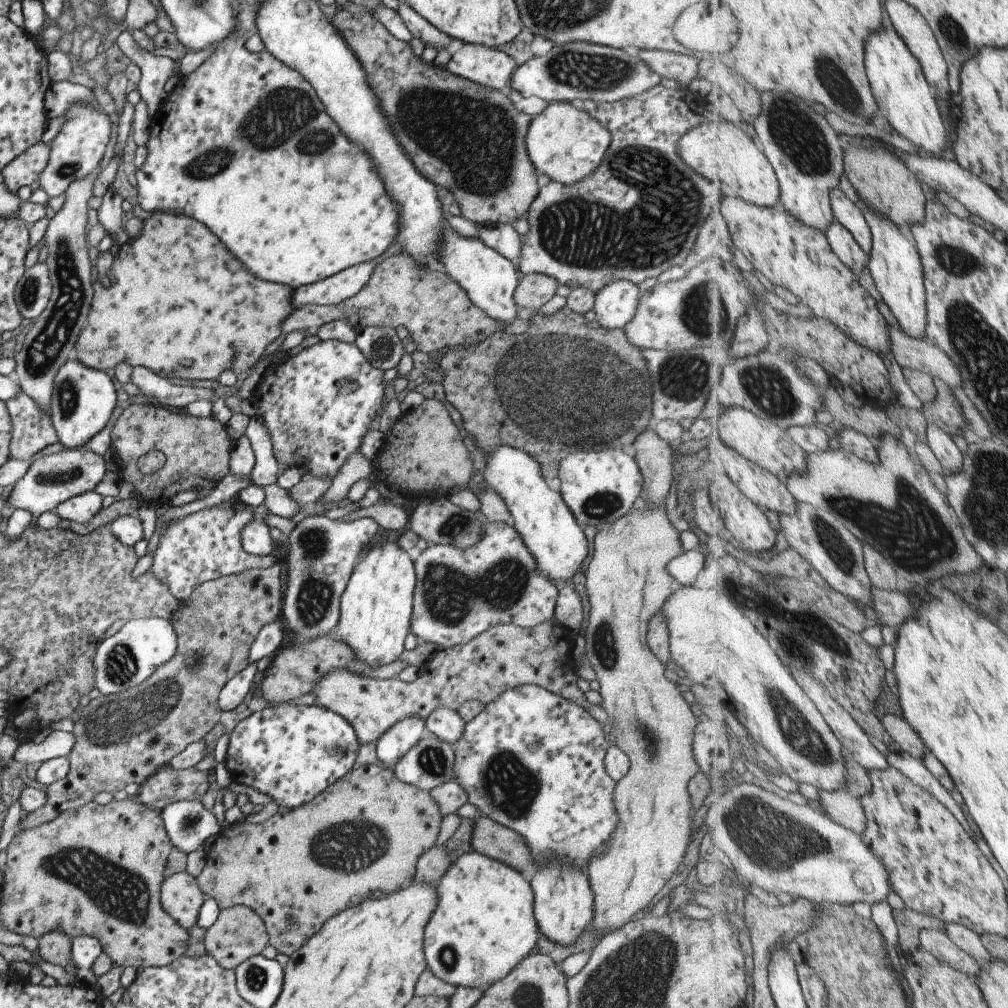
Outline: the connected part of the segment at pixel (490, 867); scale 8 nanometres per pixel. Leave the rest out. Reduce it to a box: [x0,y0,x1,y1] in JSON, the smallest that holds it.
[423,850,540,993]

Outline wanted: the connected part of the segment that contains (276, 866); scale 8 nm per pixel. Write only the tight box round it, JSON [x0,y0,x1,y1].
[197,765,442,957]

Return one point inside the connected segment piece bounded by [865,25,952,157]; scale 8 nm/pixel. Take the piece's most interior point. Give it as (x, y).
(905, 98)

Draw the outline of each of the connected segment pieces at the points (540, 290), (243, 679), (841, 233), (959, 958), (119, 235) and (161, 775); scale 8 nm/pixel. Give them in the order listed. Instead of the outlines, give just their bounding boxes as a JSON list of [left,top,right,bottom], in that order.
[[514,273,557,311],[218,663,258,711],[825,220,869,275],[920,929,981,979],[97,187,129,246],[134,764,213,811]]

